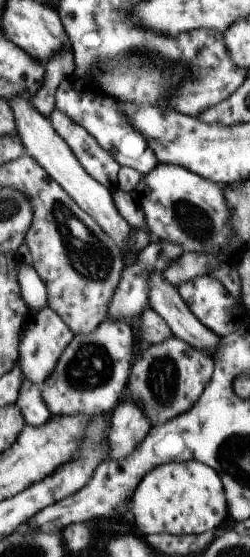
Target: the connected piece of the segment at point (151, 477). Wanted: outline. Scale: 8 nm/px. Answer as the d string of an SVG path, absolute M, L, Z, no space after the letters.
M196 460L168 462L153 467L132 492L130 506L131 530L140 537L212 532L228 520L220 478L213 469Z

